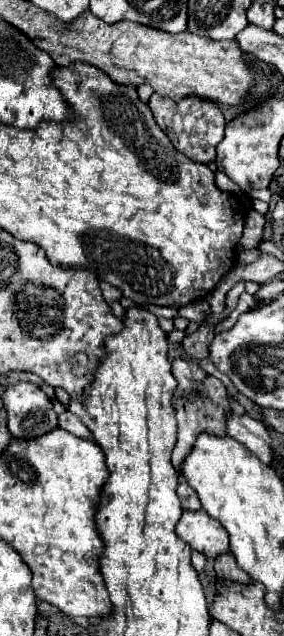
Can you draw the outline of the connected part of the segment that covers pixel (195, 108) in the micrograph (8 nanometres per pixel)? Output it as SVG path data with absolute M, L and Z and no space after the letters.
M157 93L151 95L149 107L153 111L153 117L157 125L165 131L165 135L171 139L177 151L185 153L191 159L197 159L199 163L209 163L215 159L215 147L223 141L225 135L225 117L217 105L211 105L207 101L199 101L197 97L187 97L187 101L167 101L159 97Z

